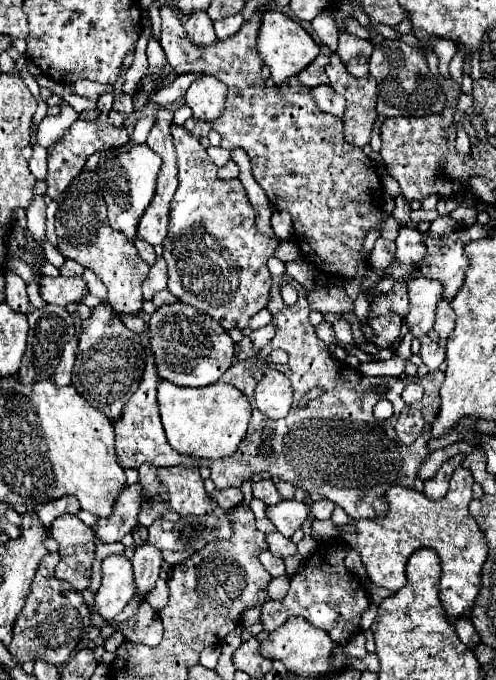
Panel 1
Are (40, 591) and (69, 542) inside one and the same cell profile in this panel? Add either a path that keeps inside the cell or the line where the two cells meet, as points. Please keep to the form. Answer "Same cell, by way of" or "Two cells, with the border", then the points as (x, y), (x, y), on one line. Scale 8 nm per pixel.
Two cells, with the border (58, 552), (60, 554), (60, 562), (55, 568), (54, 575), (58, 579), (67, 581), (76, 591), (81, 592)

